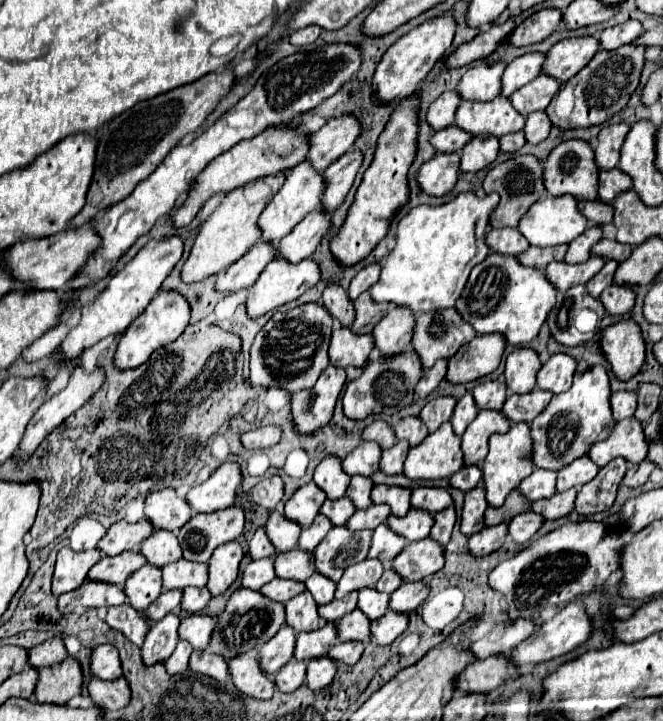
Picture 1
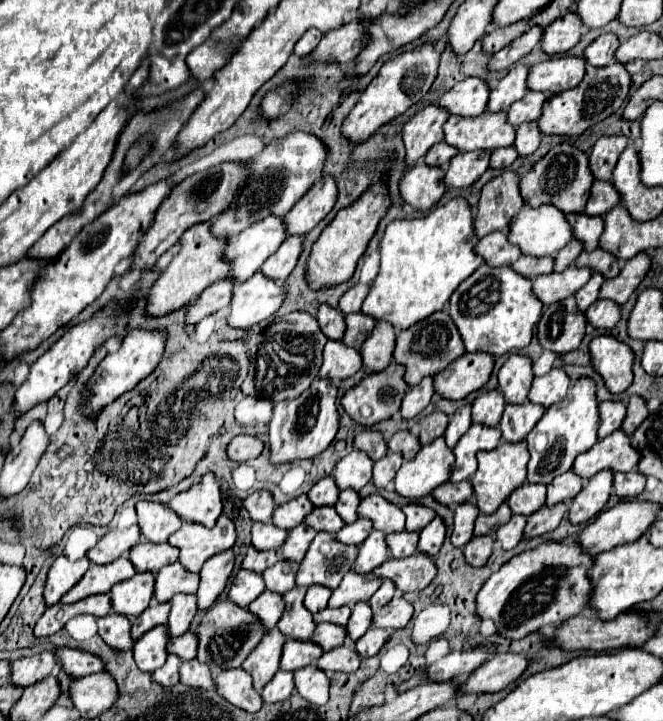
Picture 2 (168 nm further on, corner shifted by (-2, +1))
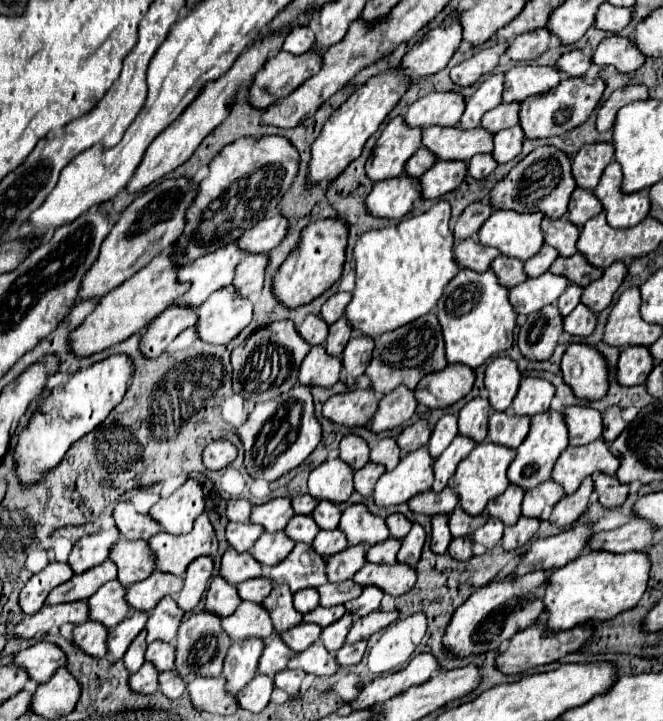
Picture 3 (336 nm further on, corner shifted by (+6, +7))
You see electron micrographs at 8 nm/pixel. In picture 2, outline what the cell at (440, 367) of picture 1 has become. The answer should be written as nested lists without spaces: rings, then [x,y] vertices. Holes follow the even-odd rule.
[[[424,378],[418,386],[410,388],[408,394],[406,394],[404,400],[402,400],[402,406],[400,406],[402,418],[404,418],[404,420],[410,420],[410,418],[418,416],[418,414],[430,404],[432,394],[434,394],[432,378]]]

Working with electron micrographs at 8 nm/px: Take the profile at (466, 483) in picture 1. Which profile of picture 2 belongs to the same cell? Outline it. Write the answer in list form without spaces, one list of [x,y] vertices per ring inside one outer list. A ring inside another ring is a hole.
[[[468,480],[452,484],[446,482],[442,486],[438,486],[436,490],[432,490],[432,498],[444,506],[456,506],[456,504],[464,504],[472,498],[472,486]]]

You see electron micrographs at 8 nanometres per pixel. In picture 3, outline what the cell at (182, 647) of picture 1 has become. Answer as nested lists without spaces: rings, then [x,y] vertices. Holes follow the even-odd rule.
[[[144,662],[144,666],[136,674],[130,674],[130,688],[134,688],[134,692],[154,694],[158,690],[156,666],[152,662]]]

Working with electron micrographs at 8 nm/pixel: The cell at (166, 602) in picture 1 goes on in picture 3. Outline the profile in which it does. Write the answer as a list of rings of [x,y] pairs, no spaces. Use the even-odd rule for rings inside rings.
[[[134,610],[128,618],[124,618],[114,630],[110,630],[108,634],[108,660],[114,662],[114,660],[120,660],[130,642],[140,634],[140,630],[146,626],[146,620],[148,620],[148,612],[138,612]]]

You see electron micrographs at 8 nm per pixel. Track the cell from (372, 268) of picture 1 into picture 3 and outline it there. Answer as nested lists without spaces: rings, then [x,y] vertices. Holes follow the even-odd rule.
[[[336,292],[334,296],[330,296],[330,298],[326,300],[326,304],[322,306],[320,316],[322,316],[328,324],[336,322],[338,318],[344,316],[346,304],[348,304],[350,300],[352,300],[352,292]]]

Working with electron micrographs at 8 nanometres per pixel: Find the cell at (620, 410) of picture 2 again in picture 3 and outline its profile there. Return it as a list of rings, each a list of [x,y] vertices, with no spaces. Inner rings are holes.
[[[566,406],[564,410],[570,446],[582,446],[602,436],[602,412],[590,406]]]

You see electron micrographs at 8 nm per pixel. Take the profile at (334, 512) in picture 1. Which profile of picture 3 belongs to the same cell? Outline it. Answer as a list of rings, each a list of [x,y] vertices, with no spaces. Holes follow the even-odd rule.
[[[296,514],[288,526],[284,528],[286,536],[290,536],[294,542],[306,542],[306,544],[312,544],[312,540],[316,538],[316,534],[320,532],[318,524],[314,522],[314,518],[308,514],[308,516],[302,516],[302,514]]]

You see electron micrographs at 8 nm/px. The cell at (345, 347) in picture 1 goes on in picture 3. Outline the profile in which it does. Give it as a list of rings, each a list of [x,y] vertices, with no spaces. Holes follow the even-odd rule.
[[[312,346],[300,366],[298,382],[312,386],[332,386],[340,380],[340,372],[342,360],[338,356],[330,356],[324,346]]]

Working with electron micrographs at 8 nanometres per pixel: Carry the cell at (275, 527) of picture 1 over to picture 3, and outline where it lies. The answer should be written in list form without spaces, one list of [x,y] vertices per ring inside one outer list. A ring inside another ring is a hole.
[[[230,522],[226,526],[226,538],[230,542],[232,548],[236,548],[238,552],[248,552],[254,542],[264,534],[264,530],[260,528],[260,524],[240,524],[240,522]]]

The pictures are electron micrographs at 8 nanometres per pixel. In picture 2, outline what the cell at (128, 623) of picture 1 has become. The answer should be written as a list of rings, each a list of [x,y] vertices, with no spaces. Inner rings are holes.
[[[110,612],[108,616],[96,618],[98,636],[114,650],[130,650],[134,646],[130,636],[130,620],[122,614]]]

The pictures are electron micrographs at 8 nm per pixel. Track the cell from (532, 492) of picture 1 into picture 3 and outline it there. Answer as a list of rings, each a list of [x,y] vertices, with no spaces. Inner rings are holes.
[[[510,484],[504,494],[496,496],[488,504],[486,512],[494,518],[500,518],[506,526],[510,526],[510,524],[516,524],[520,514],[522,514],[522,500],[524,500],[524,490]]]

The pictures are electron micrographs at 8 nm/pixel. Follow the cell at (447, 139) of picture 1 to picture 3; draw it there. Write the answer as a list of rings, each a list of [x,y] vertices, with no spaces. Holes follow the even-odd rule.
[[[422,148],[406,162],[406,172],[408,172],[408,176],[420,178],[434,162],[436,162],[436,156],[428,148]]]

